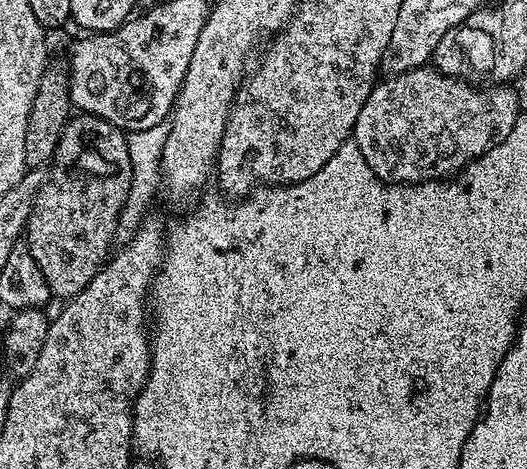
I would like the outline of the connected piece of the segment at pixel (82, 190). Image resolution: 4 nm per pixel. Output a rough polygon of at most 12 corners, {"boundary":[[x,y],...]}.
{"boundary":[[74,115],[33,203],[54,297],[109,259],[129,197],[126,133]]}

